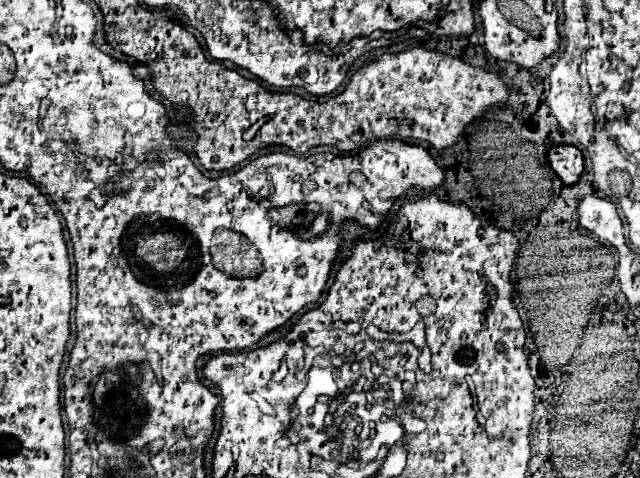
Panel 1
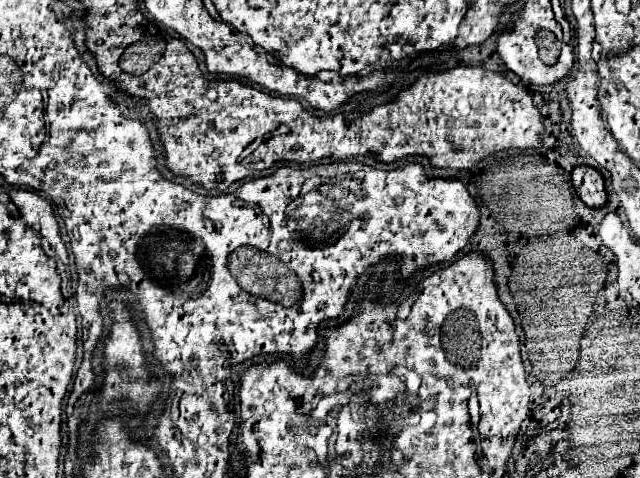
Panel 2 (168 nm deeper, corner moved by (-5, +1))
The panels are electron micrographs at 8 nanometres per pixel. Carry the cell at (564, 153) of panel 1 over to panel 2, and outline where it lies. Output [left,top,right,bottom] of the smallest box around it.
[573,165,607,209]

